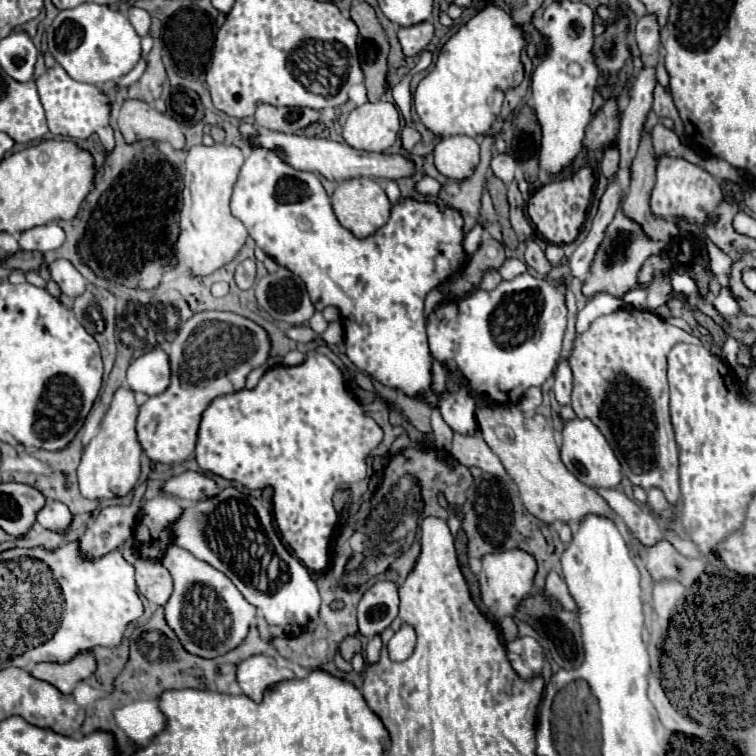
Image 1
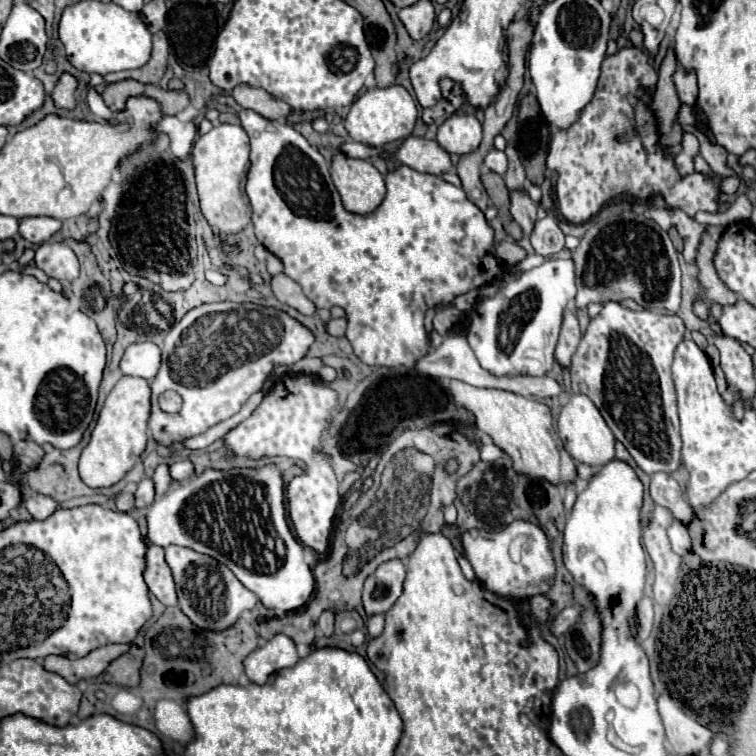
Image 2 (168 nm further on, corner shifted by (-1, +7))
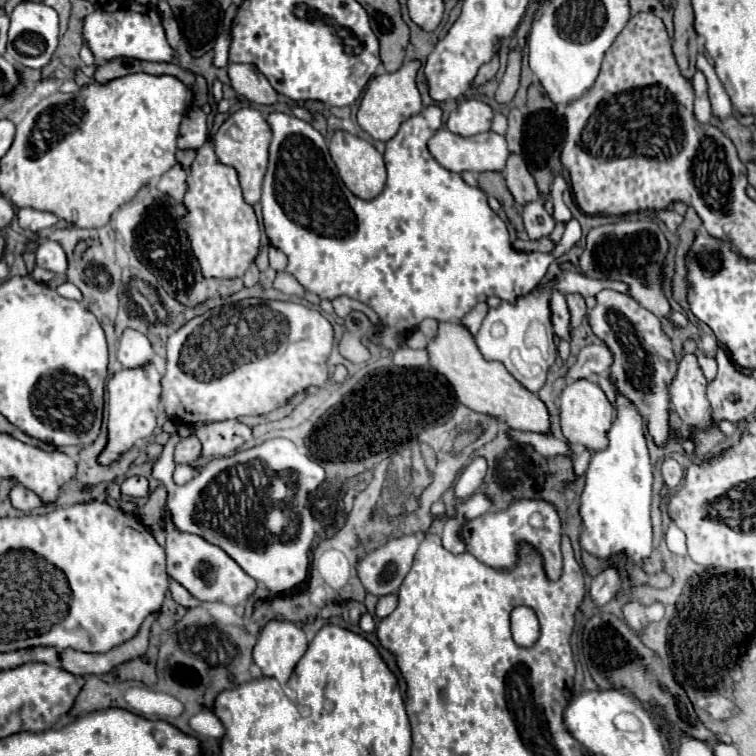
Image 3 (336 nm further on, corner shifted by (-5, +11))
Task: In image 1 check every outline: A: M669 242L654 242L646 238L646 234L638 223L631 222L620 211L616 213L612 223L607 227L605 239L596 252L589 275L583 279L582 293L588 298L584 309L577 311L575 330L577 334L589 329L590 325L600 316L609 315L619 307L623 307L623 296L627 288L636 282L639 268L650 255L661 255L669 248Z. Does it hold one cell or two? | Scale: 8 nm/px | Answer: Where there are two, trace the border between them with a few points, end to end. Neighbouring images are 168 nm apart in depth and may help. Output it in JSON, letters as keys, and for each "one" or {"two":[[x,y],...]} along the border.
{"A":{"two":[[588,298],[598,291],[610,292],[622,298]]}}

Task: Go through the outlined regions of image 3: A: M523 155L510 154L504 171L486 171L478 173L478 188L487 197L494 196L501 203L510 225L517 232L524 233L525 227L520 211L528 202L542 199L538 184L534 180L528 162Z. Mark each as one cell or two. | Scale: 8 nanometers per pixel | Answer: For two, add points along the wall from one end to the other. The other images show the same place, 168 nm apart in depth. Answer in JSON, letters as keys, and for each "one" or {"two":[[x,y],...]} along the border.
{"A":{"two":[[502,172],[505,185],[520,210]]}}

